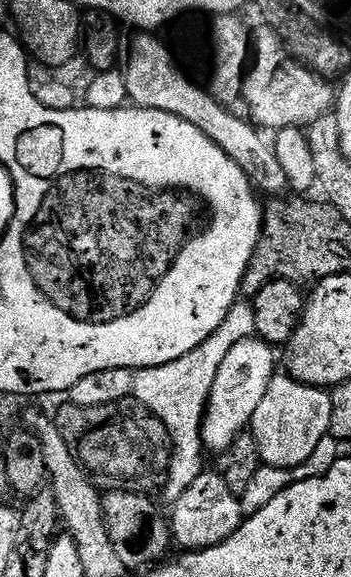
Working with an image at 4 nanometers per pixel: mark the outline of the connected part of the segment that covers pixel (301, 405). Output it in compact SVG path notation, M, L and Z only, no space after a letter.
M276 375L269 383L269 391L265 391L265 399L261 399L257 411L253 411L249 426L253 439L257 439L260 462L286 469L305 463L305 459L317 451L317 443L330 434L332 415L331 393L326 388L306 385L290 375Z

